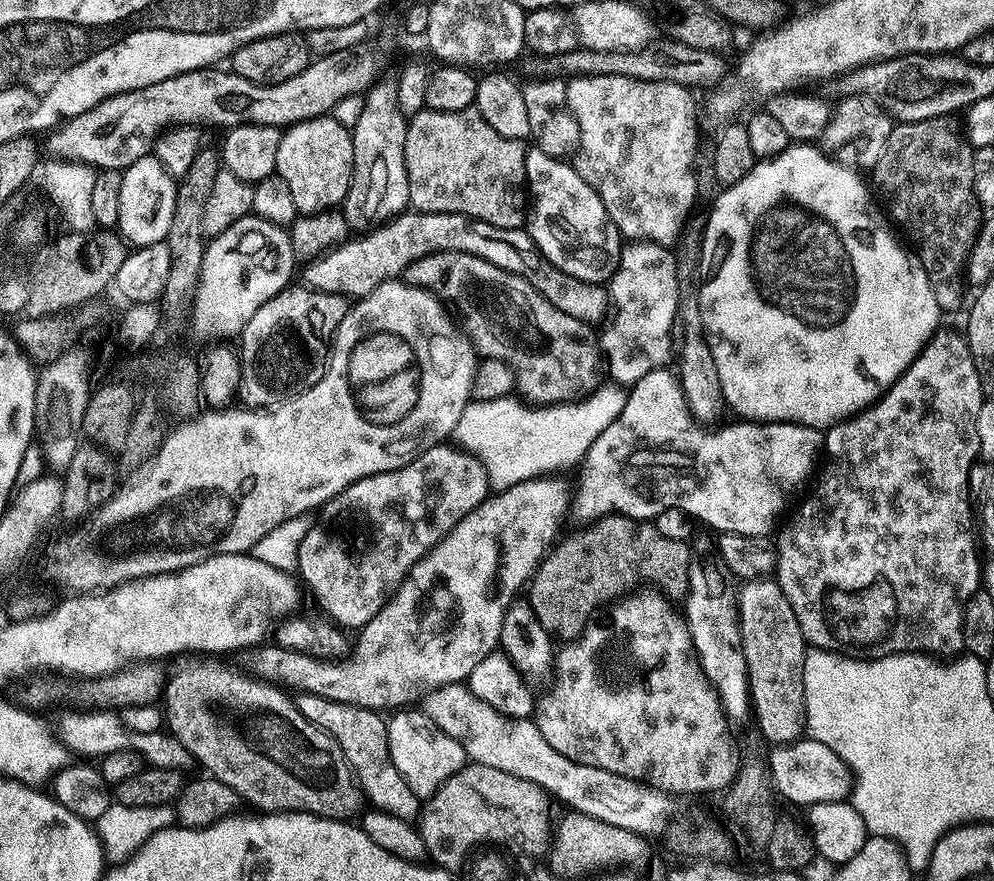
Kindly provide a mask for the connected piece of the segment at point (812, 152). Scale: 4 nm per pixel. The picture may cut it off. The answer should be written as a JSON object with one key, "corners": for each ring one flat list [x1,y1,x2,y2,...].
{"corners":[[800,142,789,146,773,160,757,162,746,178,727,185,721,191,724,193,713,202,708,212,708,221,702,224,700,263,705,269,708,267,709,272,708,281,698,288,704,337,718,365,718,382,722,382,725,405,729,409,732,407,740,415,737,417,748,422,801,424,807,428,827,430,841,420,849,420,879,400,890,390,890,386,894,386,894,382,898,382,900,375,912,365,914,358,918,358,926,342,942,324,942,313,926,270,920,264,920,257,909,249,908,253,896,241,892,233,893,225,883,211,872,212,872,196,860,177,863,175,857,169,841,164,827,151,817,148,811,143]]}

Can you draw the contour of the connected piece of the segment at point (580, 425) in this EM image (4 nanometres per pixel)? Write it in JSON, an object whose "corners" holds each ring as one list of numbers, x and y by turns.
{"corners":[[612,382,601,383,595,392,581,399,547,406,529,406,515,395,493,400,473,399,466,406,454,436,480,459,489,485,503,490,535,476,559,473,559,468,570,464,579,465,594,438,622,414,625,399,625,391]]}

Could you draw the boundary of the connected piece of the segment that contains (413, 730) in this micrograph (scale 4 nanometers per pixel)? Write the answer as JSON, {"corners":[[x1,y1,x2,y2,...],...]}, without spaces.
{"corners":[[422,710,393,711,387,717,387,722,390,758,398,774,406,778,406,786,410,786,416,796,432,796,440,789,442,782,446,782,446,778,464,767,466,757,460,743,450,738,450,734,446,734,446,730,437,726]]}

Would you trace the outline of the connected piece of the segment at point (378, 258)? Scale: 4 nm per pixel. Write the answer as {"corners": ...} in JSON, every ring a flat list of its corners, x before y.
{"corners":[[405,210,379,227,353,235,324,253,319,260,305,263,303,283,313,292,341,298,369,296,379,284,403,277,404,271,414,262,435,252,474,254,510,274,518,274,518,278,530,282,530,286,534,286,534,290,538,290,550,306,558,306,562,314,570,314,570,318,578,318,589,326,595,325,603,308,605,311,606,300,601,285,582,282,582,278,574,278,574,274,558,270,558,266,554,266,554,262,547,260,538,250,524,228,490,226,490,222,441,212]]}

